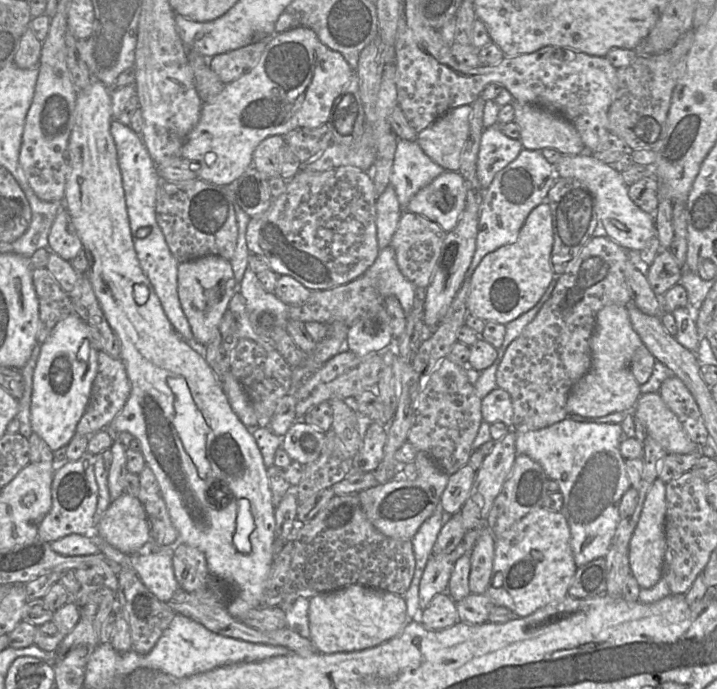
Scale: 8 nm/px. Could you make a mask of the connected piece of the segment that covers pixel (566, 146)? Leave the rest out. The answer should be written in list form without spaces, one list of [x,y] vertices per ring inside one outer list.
[[[513,101],[512,105],[523,148],[539,151],[554,148],[563,155],[579,155],[583,152],[585,146],[578,131],[561,116],[518,101]]]

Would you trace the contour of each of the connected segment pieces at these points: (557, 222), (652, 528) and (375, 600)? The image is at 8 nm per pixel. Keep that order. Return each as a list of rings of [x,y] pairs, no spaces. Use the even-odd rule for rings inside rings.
[[[559,177],[549,190],[546,201],[552,214],[554,238],[551,264],[553,272],[562,275],[567,267],[575,262],[583,246],[593,237],[598,224],[596,197],[584,182],[575,178]]]
[[[657,478],[645,498],[639,521],[629,543],[629,563],[631,574],[640,588],[652,588],[662,578],[662,565],[666,549],[666,485]]]
[[[358,584],[309,598],[309,639],[320,653],[354,652],[375,647],[397,636],[405,620],[403,596]]]

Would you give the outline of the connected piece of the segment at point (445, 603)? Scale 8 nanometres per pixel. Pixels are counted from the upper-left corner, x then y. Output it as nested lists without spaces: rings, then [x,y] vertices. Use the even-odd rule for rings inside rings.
[[[439,593],[422,609],[421,623],[430,630],[442,630],[458,623],[456,603],[448,593]]]

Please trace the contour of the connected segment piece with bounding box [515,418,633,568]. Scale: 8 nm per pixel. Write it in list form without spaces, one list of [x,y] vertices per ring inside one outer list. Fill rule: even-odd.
[[[569,418],[535,431],[516,432],[517,454],[525,454],[538,462],[549,479],[555,480],[563,495],[562,514],[565,516],[571,533],[570,545],[574,562],[579,568],[595,559],[607,555],[615,530],[621,520],[619,505],[622,496],[631,486],[625,460],[620,453],[620,443],[624,433],[616,423],[581,423]]]

